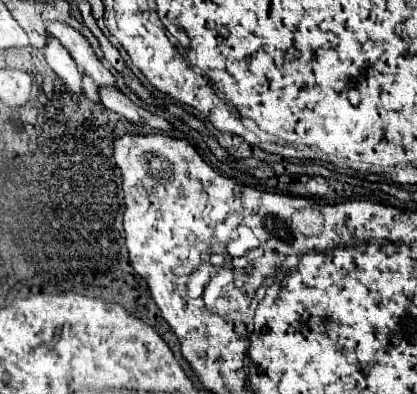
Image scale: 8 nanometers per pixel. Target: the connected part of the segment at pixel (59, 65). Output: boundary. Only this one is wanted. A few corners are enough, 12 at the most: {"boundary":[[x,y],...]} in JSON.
{"boundary":[[50,39],[44,57],[64,85],[82,91],[82,75],[58,39]]}

